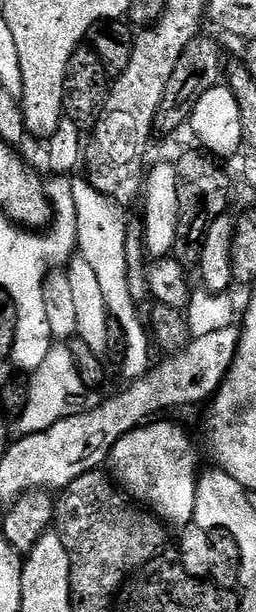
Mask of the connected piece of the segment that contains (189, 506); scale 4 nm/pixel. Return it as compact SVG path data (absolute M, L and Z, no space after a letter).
M151 421L137 427L113 445L109 460L110 474L136 504L142 505L168 528L182 529L195 517L199 459L195 456L190 437L177 424L159 422L163 421Z

